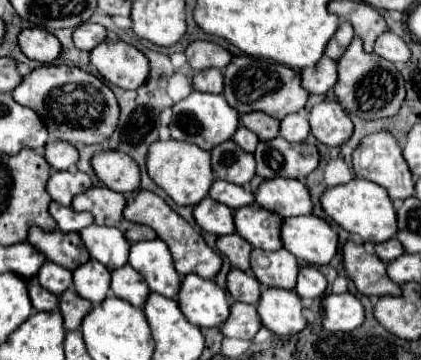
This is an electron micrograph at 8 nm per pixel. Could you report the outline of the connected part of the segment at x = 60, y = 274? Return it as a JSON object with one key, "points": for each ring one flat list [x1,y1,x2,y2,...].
{"points":[[45,262,37,274,39,284,45,290,51,290,53,294,63,294,71,284,73,284,73,274,71,270,55,264,55,262]]}

